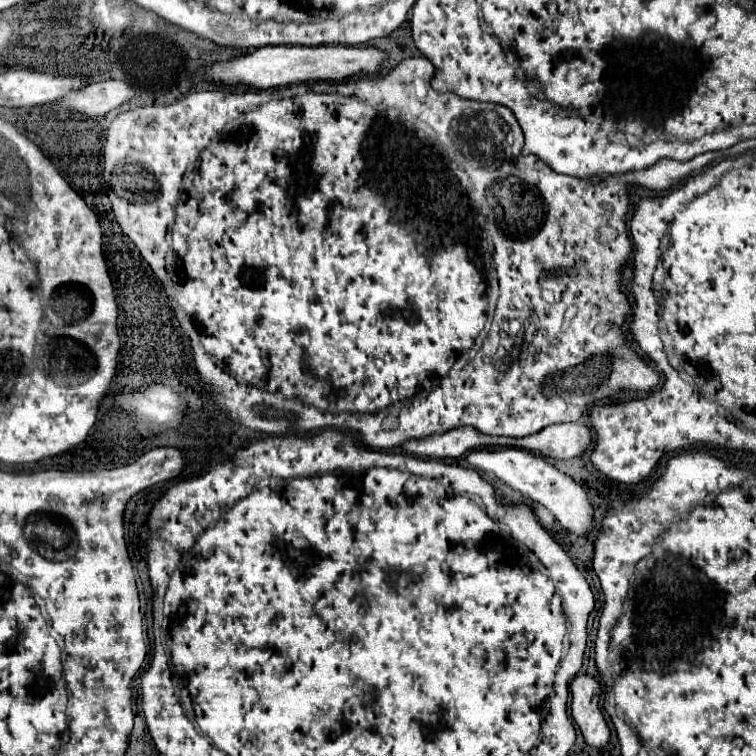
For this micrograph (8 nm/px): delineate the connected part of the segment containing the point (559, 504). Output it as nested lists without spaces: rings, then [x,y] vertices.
[[[506,447],[506,449],[498,449],[498,451],[486,451],[486,449],[472,451],[472,453],[468,453],[466,461],[470,463],[472,469],[494,473],[500,481],[504,481],[512,489],[520,491],[524,497],[532,499],[534,503],[544,505],[562,523],[562,527],[566,527],[570,533],[582,535],[590,529],[590,525],[592,525],[592,505],[588,501],[586,491],[580,485],[576,485],[568,475],[560,473],[546,459],[542,459],[542,457],[538,457],[530,451]]]

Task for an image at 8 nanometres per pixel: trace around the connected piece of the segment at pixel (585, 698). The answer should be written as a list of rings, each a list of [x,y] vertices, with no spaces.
[[[576,675],[570,683],[572,719],[590,747],[604,747],[610,741],[610,729],[598,709],[600,683],[590,675]]]

